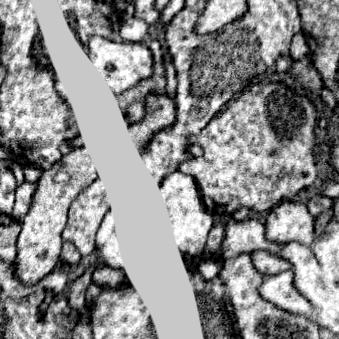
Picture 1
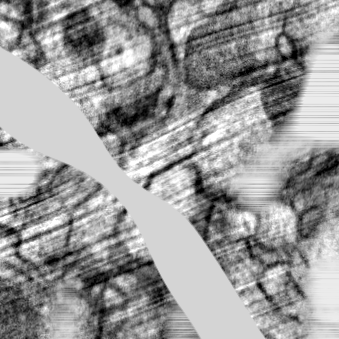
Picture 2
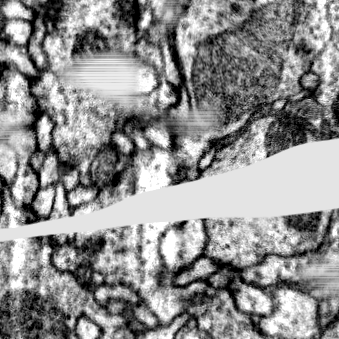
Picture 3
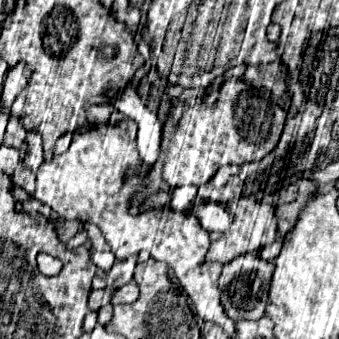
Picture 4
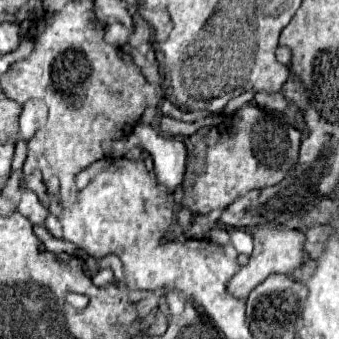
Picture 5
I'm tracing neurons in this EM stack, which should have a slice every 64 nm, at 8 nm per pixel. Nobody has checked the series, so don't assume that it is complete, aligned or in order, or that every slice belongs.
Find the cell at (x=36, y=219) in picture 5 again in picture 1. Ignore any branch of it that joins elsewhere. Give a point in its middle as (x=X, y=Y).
(x=6, y=196)

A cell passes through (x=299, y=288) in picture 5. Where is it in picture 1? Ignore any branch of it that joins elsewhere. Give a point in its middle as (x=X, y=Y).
(x=279, y=289)

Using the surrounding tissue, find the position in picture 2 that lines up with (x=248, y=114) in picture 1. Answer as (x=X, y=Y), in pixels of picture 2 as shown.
(x=246, y=103)

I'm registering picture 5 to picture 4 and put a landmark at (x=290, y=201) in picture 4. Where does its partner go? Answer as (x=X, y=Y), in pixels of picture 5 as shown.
(x=311, y=221)

